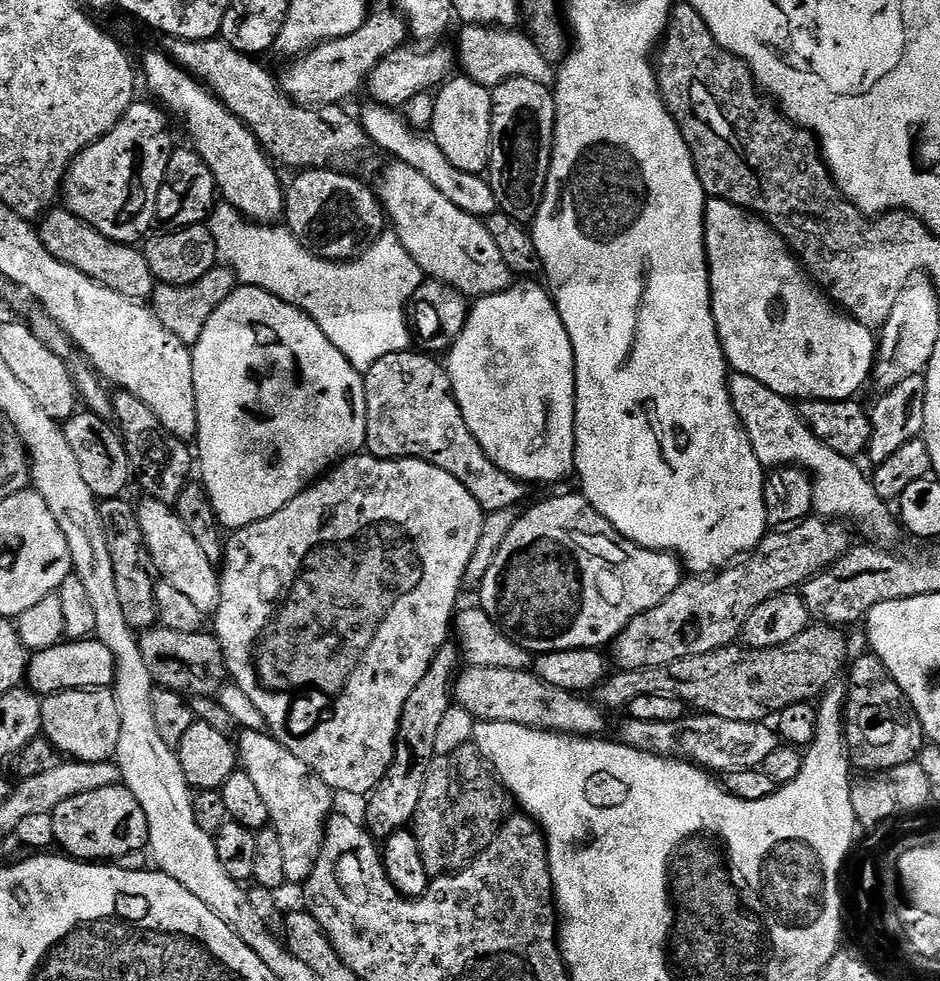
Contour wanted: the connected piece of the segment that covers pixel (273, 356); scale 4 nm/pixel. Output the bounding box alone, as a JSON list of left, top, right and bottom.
[192,286,366,530]

